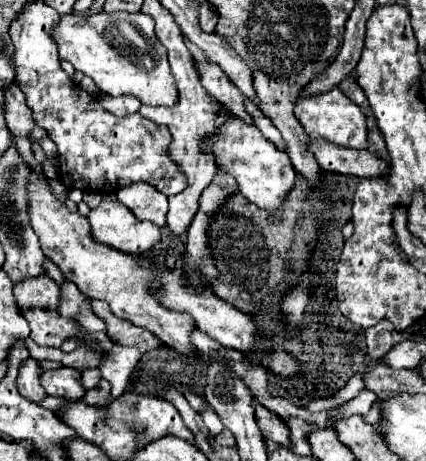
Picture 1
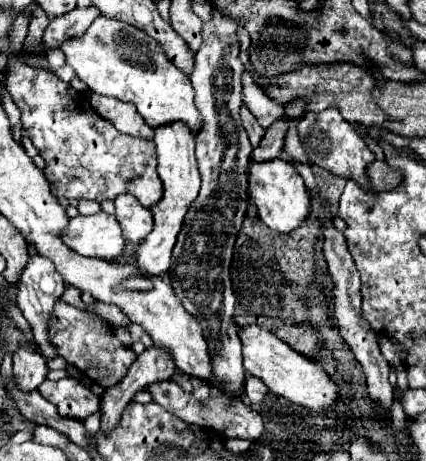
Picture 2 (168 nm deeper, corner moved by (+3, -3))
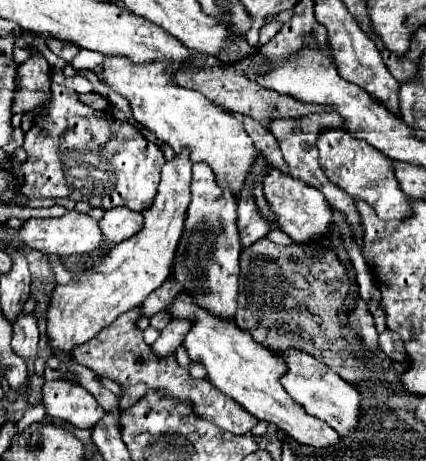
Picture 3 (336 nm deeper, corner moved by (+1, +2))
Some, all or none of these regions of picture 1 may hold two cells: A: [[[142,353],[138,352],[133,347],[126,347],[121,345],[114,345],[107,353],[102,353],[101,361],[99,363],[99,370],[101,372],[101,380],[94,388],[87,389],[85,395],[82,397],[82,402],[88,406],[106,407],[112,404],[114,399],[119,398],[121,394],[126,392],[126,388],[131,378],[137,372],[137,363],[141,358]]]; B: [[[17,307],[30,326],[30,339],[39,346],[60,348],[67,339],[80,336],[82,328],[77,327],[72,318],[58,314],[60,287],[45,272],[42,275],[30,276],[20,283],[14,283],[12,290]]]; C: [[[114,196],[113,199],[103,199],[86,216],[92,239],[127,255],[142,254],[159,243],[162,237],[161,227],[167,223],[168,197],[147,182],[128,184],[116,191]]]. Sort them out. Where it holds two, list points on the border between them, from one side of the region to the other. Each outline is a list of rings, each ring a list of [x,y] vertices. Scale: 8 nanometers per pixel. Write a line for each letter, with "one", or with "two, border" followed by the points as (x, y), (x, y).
A: two, border (102, 376), (110, 385), (110, 396), (113, 399)
B: one
C: two, border (114, 198), (123, 203), (139, 219), (148, 219), (160, 227)

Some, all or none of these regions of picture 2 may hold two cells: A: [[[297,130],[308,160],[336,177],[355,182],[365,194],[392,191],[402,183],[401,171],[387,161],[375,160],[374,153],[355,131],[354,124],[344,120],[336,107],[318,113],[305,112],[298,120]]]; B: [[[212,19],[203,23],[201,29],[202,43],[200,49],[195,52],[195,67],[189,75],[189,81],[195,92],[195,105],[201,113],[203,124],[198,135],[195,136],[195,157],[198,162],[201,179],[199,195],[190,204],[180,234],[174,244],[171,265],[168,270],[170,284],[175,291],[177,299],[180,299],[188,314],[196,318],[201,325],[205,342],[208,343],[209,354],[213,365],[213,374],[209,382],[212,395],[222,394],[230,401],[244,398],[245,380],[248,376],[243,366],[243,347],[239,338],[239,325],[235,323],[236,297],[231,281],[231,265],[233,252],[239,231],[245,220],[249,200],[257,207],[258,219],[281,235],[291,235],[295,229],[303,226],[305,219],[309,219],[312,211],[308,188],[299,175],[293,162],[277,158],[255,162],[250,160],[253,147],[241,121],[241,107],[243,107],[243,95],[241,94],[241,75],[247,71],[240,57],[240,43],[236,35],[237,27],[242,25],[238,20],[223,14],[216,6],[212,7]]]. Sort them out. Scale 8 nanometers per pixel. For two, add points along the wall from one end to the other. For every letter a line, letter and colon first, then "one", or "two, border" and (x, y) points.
A: two, border (375, 160), (367, 167), (366, 172), (370, 186), (376, 192)
B: two, border (249, 159), (246, 166), (246, 190), (250, 199)

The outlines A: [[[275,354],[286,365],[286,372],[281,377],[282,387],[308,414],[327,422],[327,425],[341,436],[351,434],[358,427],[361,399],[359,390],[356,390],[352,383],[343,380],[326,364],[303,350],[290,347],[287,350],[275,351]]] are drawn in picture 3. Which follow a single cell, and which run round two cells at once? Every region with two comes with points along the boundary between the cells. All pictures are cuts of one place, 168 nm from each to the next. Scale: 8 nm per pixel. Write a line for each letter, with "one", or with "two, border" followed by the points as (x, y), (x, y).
A: one

